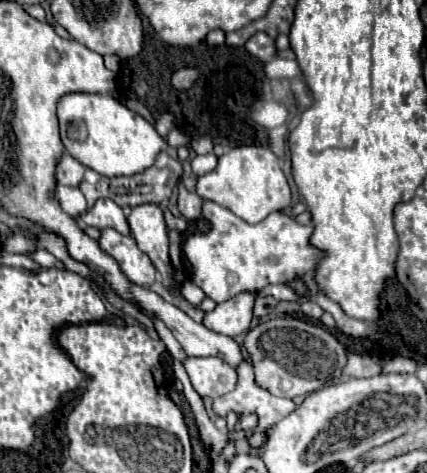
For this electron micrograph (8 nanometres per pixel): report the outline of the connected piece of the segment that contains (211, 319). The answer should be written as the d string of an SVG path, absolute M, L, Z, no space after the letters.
M241 292L221 304L215 310L205 314L203 324L209 330L215 330L225 336L239 336L245 334L253 320L253 306L257 300L257 292Z

